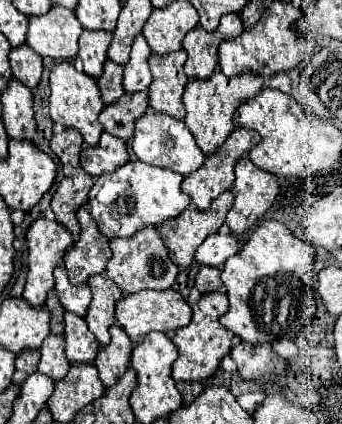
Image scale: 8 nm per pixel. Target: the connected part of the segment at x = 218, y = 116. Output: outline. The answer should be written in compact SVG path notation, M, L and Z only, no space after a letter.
M216 67L212 77L196 79L186 85L186 91L184 91L186 117L184 117L184 121L190 127L192 135L196 137L196 143L204 155L214 153L222 145L222 141L226 141L226 137L234 129L234 111L238 109L238 105L244 99L258 95L262 89L262 83L264 83L262 77L258 77L254 73L244 71L240 75L226 77L224 73L220 73L220 67Z

